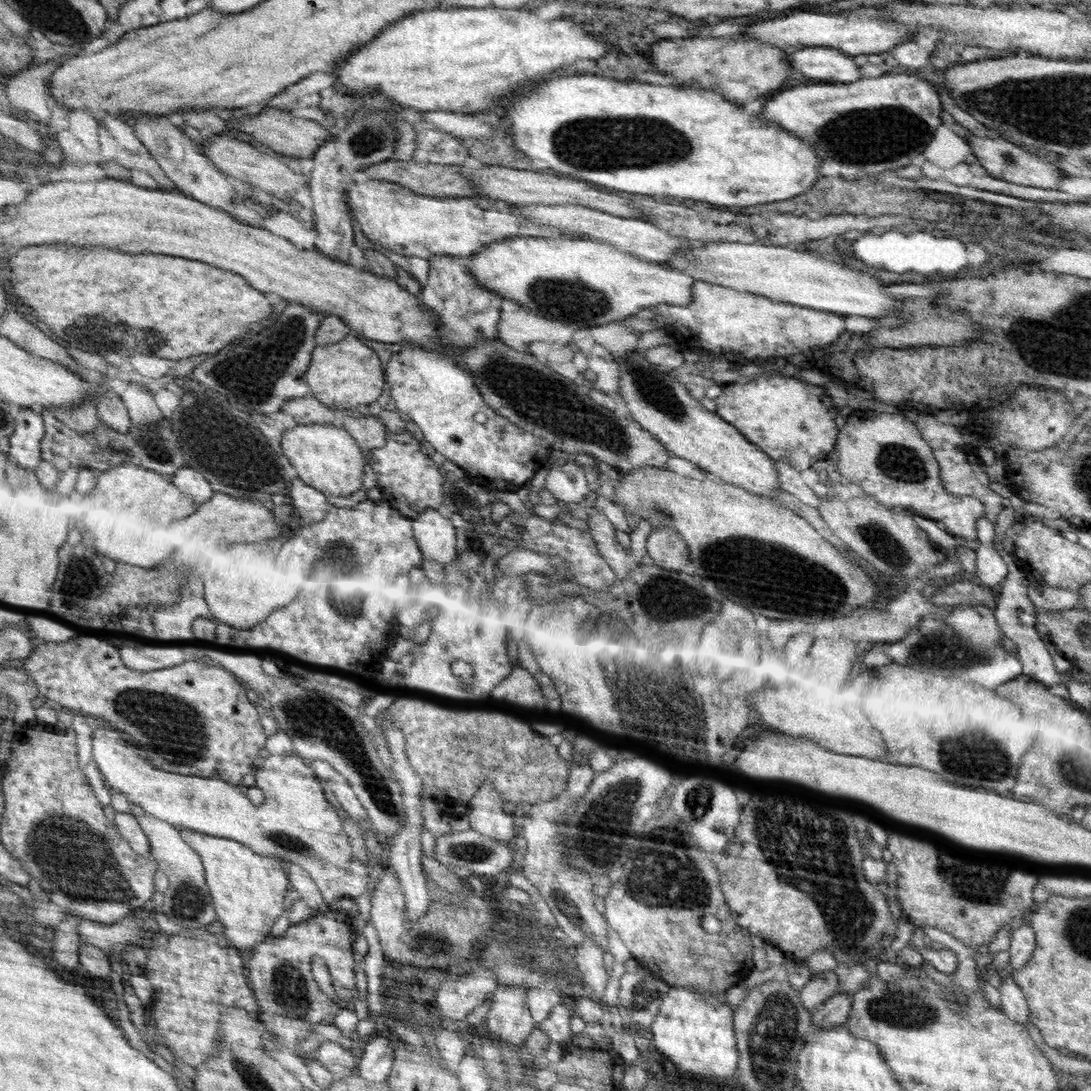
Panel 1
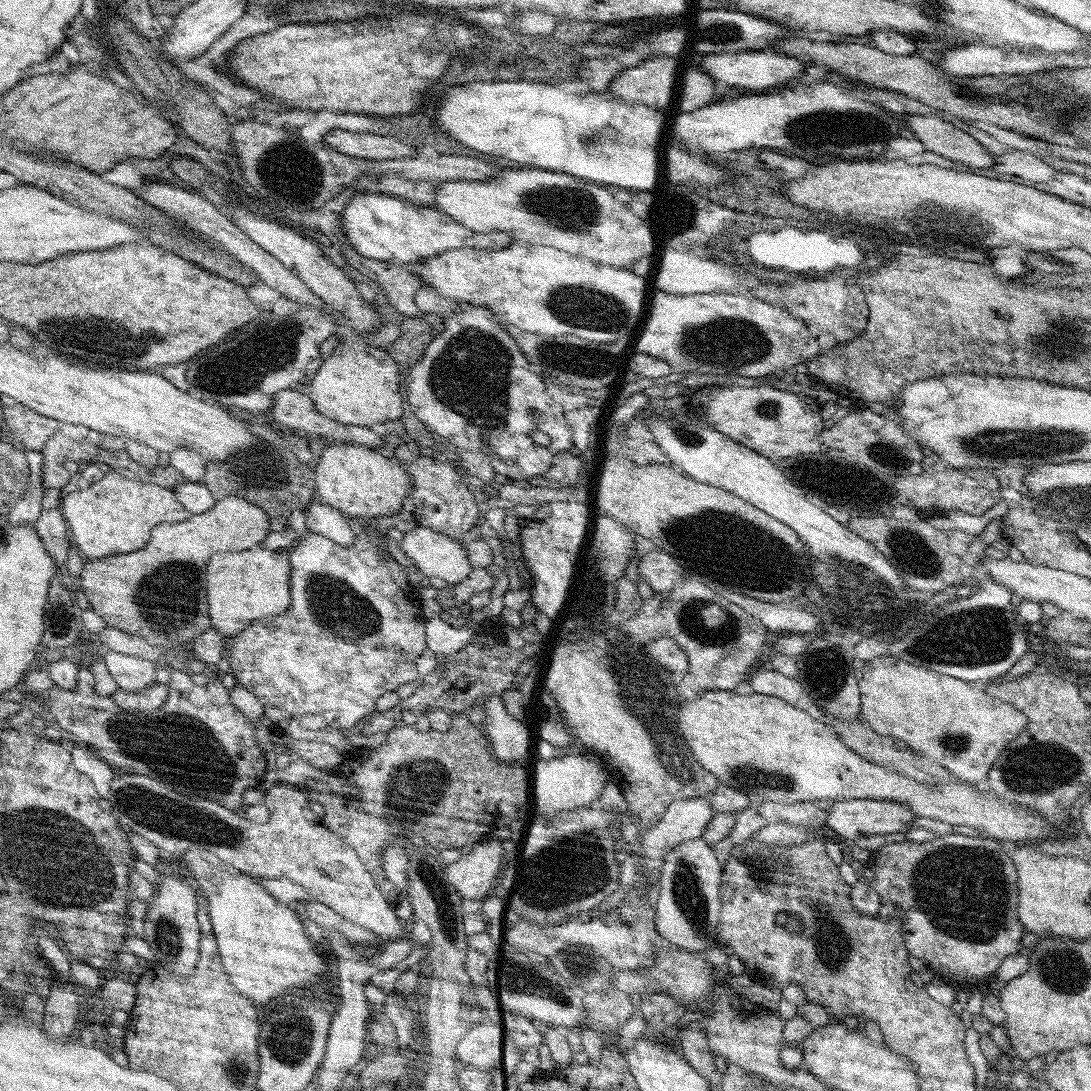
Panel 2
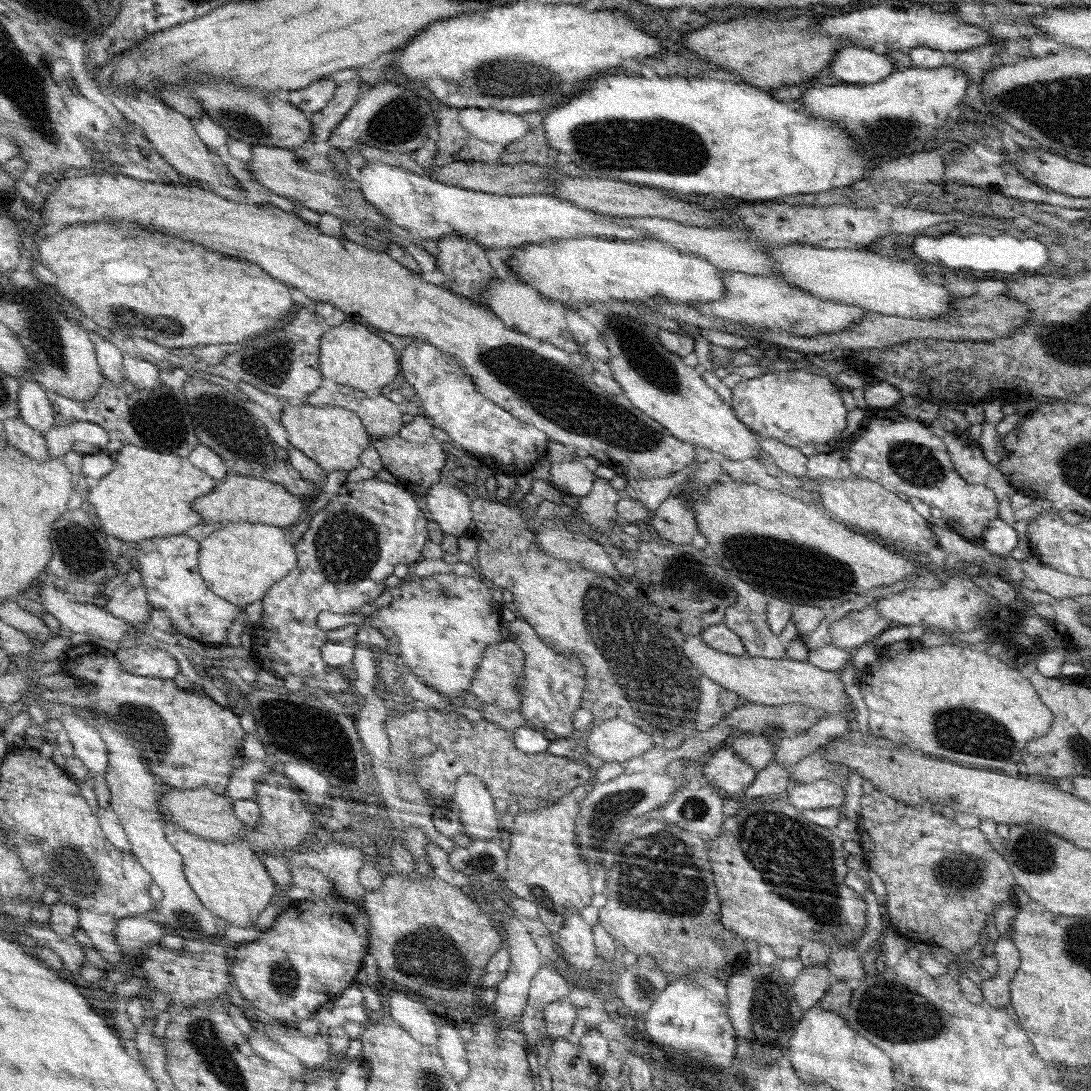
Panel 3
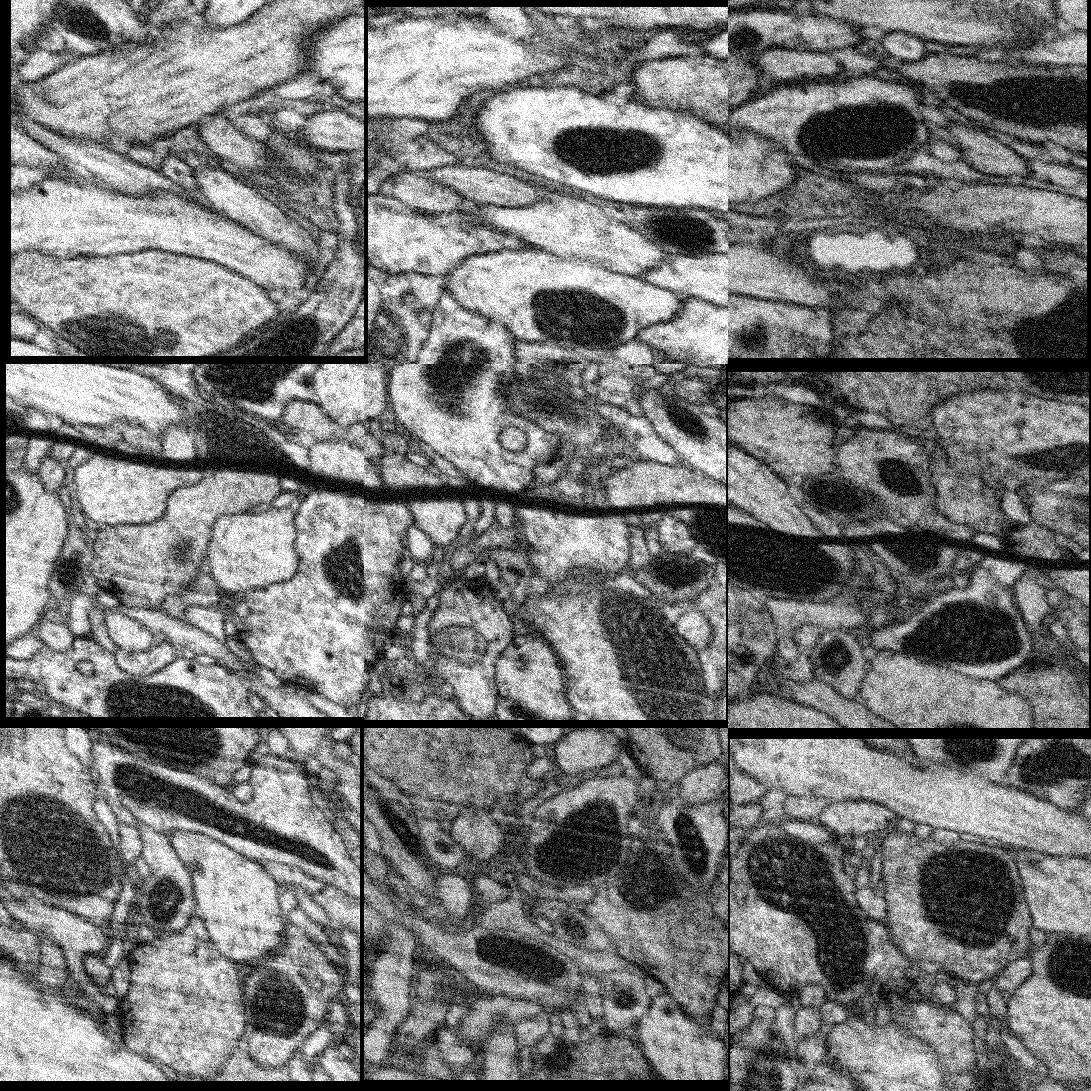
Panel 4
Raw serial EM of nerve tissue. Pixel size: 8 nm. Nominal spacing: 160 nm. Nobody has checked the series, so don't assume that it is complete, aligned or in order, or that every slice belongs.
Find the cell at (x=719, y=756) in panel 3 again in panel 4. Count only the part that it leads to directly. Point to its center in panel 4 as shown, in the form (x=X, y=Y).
(x=706, y=785)

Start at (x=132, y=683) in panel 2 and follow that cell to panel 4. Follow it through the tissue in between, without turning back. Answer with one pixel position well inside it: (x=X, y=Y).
(x=125, y=632)

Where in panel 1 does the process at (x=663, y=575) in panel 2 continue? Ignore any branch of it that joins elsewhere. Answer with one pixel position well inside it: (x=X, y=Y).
(x=664, y=547)

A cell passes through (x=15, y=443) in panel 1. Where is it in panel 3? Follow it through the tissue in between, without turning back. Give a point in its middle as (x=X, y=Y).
(x=35, y=409)

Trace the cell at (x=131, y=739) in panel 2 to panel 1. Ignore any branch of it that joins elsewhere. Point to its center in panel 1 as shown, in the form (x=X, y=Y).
(x=193, y=720)

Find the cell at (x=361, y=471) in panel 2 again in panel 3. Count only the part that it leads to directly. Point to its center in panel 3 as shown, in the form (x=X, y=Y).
(x=334, y=437)

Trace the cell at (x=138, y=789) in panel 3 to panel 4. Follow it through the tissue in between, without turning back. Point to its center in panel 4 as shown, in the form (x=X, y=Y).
(x=165, y=903)

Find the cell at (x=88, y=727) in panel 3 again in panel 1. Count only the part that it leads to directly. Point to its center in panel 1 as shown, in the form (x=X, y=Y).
(x=295, y=822)

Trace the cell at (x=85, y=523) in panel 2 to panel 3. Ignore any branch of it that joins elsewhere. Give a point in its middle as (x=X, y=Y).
(x=148, y=495)

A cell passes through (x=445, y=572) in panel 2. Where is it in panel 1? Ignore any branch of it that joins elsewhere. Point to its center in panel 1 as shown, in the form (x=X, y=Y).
(x=437, y=537)

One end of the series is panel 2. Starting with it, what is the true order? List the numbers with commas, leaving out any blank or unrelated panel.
2, 4, 1, 3

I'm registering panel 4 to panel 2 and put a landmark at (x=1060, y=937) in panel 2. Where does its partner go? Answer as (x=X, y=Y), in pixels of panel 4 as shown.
(x=1067, y=946)

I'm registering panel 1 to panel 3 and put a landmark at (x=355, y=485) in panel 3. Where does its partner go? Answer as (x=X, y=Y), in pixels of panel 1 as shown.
(x=345, y=495)

